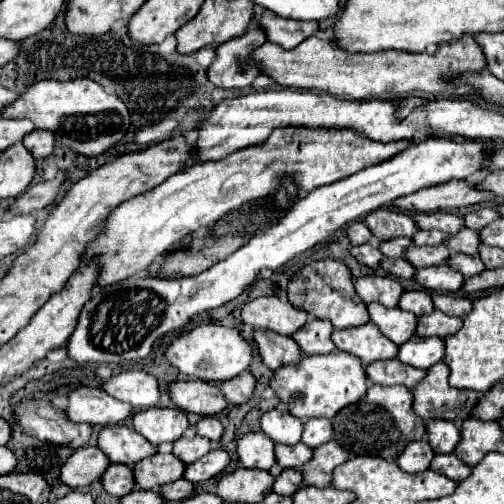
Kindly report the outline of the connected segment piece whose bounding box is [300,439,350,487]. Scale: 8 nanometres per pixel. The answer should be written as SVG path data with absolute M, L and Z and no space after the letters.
M334 439L316 447L312 461L302 465L302 469L300 469L304 475L304 483L314 485L314 487L330 487L332 469L336 465L342 465L346 459L350 459L350 455L346 453L346 449L342 445L336 445Z

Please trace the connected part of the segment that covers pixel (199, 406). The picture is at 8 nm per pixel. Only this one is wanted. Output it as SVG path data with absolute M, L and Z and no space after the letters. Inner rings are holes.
M174 381L168 387L168 393L176 407L188 413L200 413L210 417L222 413L228 407L222 391L216 385L204 381Z

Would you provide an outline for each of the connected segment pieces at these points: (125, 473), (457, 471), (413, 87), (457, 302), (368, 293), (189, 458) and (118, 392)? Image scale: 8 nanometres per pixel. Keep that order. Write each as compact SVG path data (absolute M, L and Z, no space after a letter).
M110 465L102 475L104 489L114 497L124 497L134 489L134 477L132 467L128 465Z
M454 453L436 455L432 459L430 469L436 471L436 473L440 473L440 475L446 475L446 477L450 477L454 481L464 481L470 475L470 467L464 465L464 461L460 461Z
M308 37L298 47L286 51L280 45L264 43L250 57L252 63L260 67L262 73L272 77L282 87L294 87L304 91L330 93L336 97L348 99L368 99L368 97L384 97L384 93L400 99L414 91L426 93L450 93L456 97L470 97L470 87L454 87L444 81L448 73L466 73L466 71L482 71L486 67L486 57L474 37L460 37L460 41L452 41L452 45L440 45L434 55L428 53L404 53L396 49L380 51L380 53L348 53L338 49L330 39Z
M432 293L436 309L440 309L446 315L456 315L462 317L464 313L472 311L472 299L460 297L460 295L450 295L450 293Z
M368 275L356 279L356 293L364 303L378 301L384 307L398 307L398 299L400 293L404 293L404 287L392 277Z
M180 437L176 443L174 443L174 455L184 461L186 465L190 465L192 461L198 461L200 457L204 457L206 453L212 451L212 441L204 439L204 437Z
M124 371L120 375L114 375L108 383L102 385L102 389L112 397L130 403L134 409L154 407L160 399L158 381L146 371Z

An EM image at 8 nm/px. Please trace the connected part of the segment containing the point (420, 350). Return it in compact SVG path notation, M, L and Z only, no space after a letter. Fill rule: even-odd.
M412 337L404 345L400 345L398 359L406 365L418 369L430 369L444 359L444 341L440 337Z

